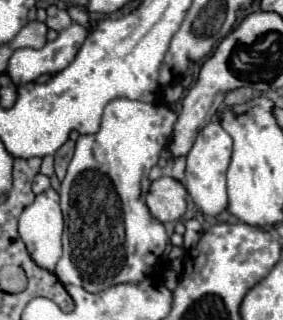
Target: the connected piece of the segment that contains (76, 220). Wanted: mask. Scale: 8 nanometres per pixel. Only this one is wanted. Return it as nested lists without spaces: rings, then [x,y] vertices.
[[[115,98],[105,106],[99,132],[79,136],[77,148],[61,182],[61,210],[65,218],[63,256],[57,262],[55,276],[63,284],[75,284],[87,292],[101,292],[121,282],[139,282],[153,274],[161,264],[167,244],[167,232],[159,220],[149,214],[141,200],[141,178],[149,162],[157,162],[161,150],[167,146],[177,114],[165,104],[147,104],[129,98]]]

